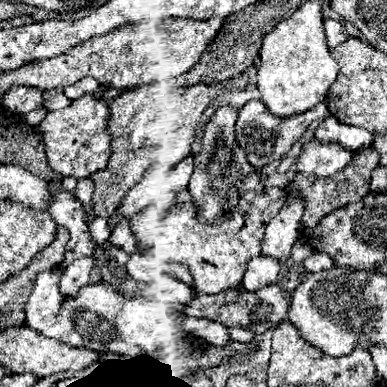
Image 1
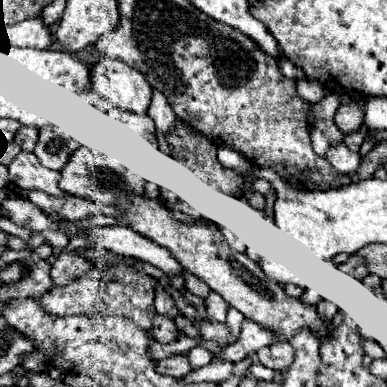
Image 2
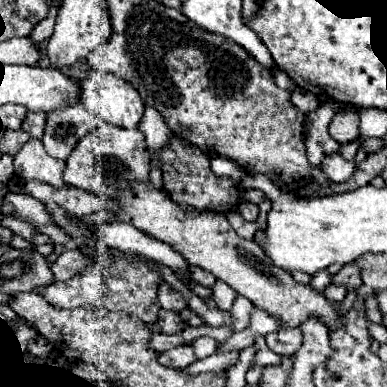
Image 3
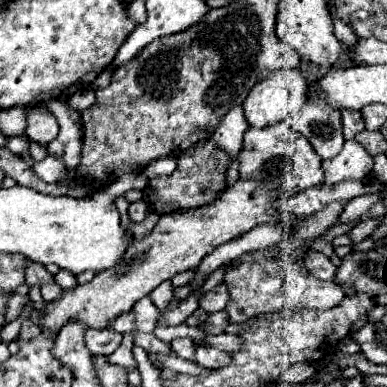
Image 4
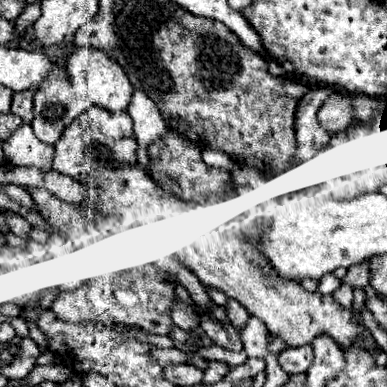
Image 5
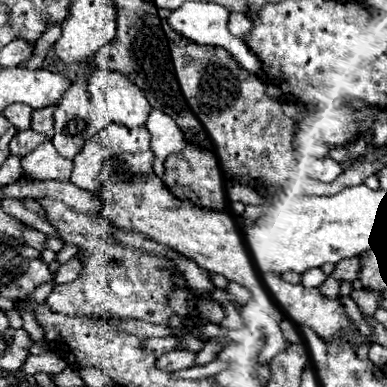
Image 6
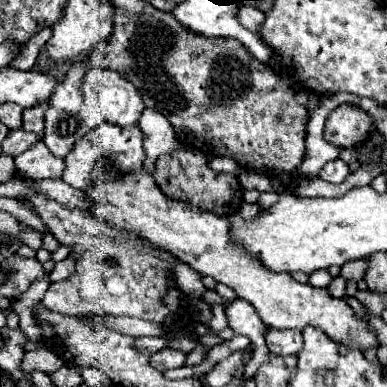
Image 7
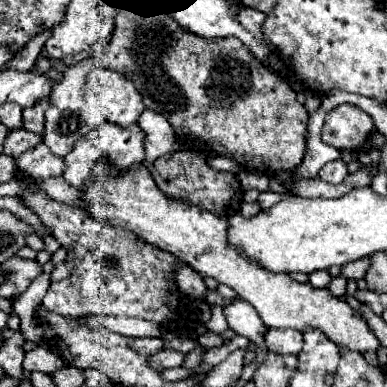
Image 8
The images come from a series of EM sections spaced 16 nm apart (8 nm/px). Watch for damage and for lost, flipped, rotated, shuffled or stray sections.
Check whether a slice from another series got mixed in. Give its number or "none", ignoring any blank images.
1

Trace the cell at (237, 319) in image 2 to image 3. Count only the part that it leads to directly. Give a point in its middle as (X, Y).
(242, 309)

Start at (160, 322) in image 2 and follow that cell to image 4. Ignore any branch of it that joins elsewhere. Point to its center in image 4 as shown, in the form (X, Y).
(216, 323)

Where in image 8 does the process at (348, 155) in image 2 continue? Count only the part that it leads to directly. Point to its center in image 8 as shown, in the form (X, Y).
(335, 172)

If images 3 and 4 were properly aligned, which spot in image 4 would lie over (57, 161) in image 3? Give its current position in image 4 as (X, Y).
(329, 161)

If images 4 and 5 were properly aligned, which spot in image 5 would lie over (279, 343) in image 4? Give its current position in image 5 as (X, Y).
(116, 353)

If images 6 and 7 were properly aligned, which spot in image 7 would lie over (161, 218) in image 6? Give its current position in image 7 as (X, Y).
(154, 217)

